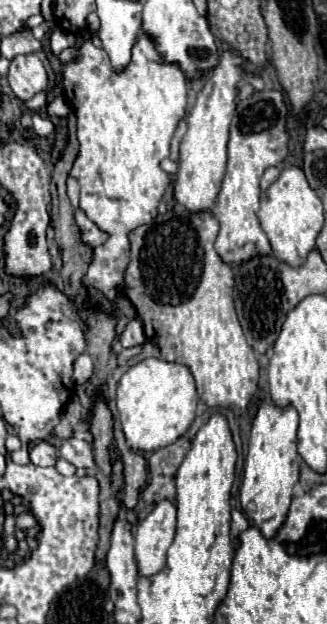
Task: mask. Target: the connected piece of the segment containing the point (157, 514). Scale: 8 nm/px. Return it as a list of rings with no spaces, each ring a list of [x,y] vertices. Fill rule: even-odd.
[[[162,500],[136,528],[136,564],[140,576],[158,574],[164,568],[166,550],[172,544],[176,530],[176,506]]]

